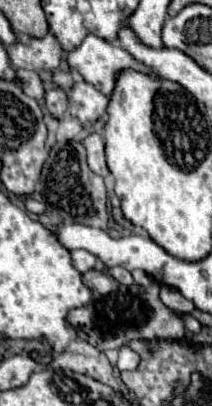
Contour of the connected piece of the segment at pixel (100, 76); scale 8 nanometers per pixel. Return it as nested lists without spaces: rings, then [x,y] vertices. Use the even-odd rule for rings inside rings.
[[[89,34],[81,42],[81,46],[67,52],[67,62],[71,70],[79,72],[85,82],[93,84],[105,96],[111,96],[115,86],[115,76],[119,70],[133,68],[153,74],[147,66],[133,60],[133,56],[127,54],[121,46],[111,44],[93,34]]]

